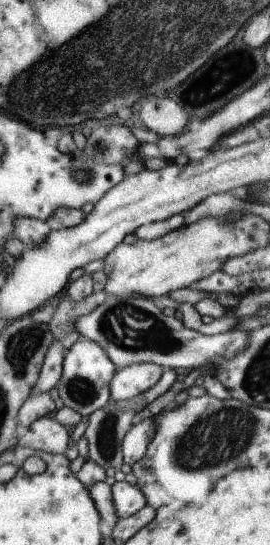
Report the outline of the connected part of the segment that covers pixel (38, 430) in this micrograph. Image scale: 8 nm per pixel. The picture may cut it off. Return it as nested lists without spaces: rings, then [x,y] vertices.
[[[45,416],[34,421],[28,430],[20,431],[16,445],[63,455],[69,447],[70,435],[71,430],[57,423],[53,416]]]

